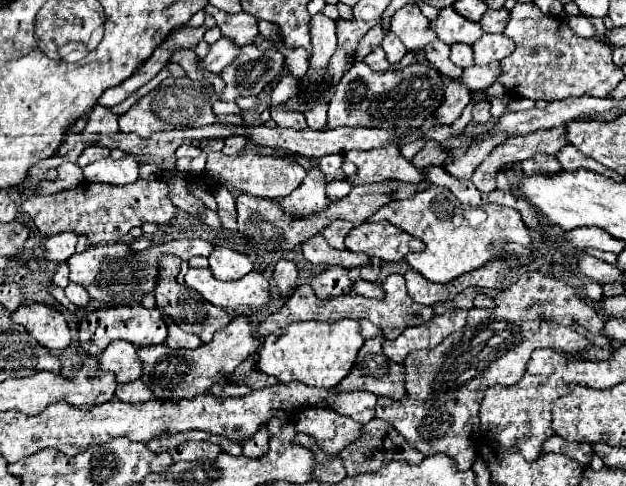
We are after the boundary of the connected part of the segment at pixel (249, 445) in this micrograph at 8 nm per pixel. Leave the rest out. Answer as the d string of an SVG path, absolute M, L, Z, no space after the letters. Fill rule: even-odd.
M262 425L257 429L255 437L251 437L251 439L245 439L245 441L243 441L243 453L245 453L247 457L261 457L268 448L269 433L266 425Z

